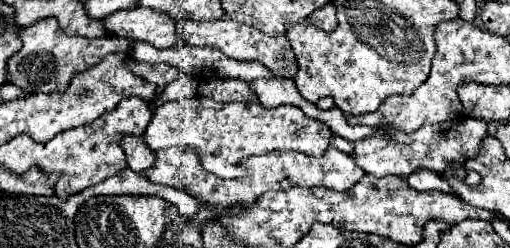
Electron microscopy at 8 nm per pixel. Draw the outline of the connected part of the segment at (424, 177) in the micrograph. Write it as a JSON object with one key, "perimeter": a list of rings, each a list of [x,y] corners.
{"perimeter":[[[416,170],[411,176],[409,176],[409,178],[407,178],[407,182],[409,182],[409,186],[415,188],[417,192],[439,190],[439,192],[445,192],[445,194],[453,194],[453,196],[457,196],[457,194],[453,192],[453,188],[447,186],[445,180],[443,180],[439,174],[435,174],[435,172],[429,170]]]}

